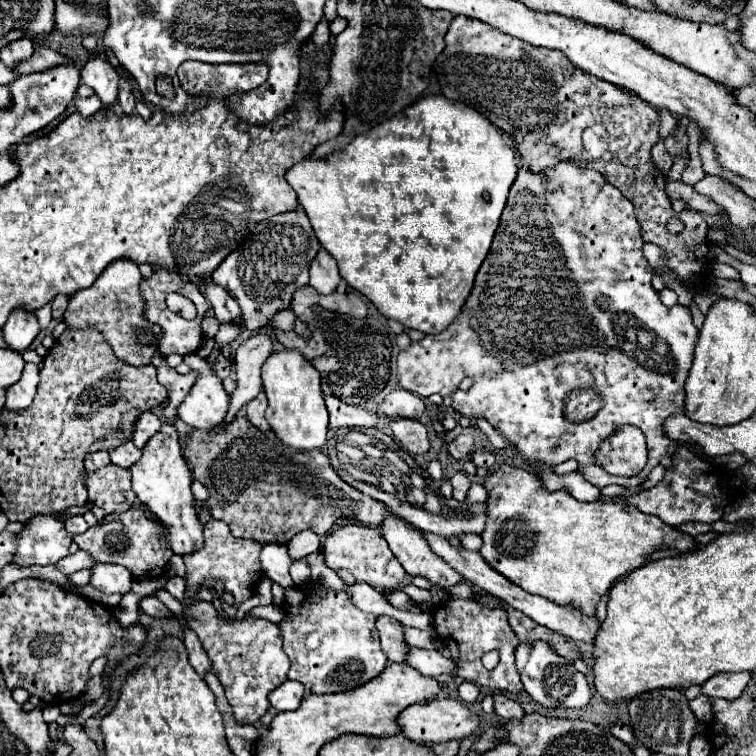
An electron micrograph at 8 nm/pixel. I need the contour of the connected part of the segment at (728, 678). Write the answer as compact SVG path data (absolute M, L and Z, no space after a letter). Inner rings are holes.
M717 673L703 685L703 693L709 697L723 697L723 699L737 699L745 691L747 683L751 681L751 673Z

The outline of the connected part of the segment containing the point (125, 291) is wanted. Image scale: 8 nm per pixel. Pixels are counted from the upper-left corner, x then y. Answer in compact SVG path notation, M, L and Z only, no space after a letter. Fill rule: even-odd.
M117 259L117 263L109 265L109 269L101 273L101 279L97 279L93 287L71 295L65 315L63 315L65 325L73 329L85 329L85 327L97 329L105 337L113 353L119 359L127 361L129 365L151 363L153 355L159 353L157 339L161 339L161 325L149 323L143 317L145 299L141 299L141 289L139 289L141 279L143 275L133 261Z

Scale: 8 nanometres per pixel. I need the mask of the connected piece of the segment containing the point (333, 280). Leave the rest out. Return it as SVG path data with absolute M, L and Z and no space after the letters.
M319 249L317 257L313 259L311 263L311 269L309 269L309 275L311 275L311 281L309 285L327 295L327 293L333 293L341 281L341 275L339 275L339 269L337 269L337 263L333 257L327 255L325 249Z

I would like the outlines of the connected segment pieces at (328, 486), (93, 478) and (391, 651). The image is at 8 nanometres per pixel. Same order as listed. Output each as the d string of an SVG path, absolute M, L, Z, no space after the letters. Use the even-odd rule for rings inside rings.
M245 415L209 431L193 429L185 437L183 457L187 459L193 477L209 489L209 499L203 503L203 509L207 509L213 519L225 521L235 537L253 539L257 543L289 543L293 535L305 529L311 529L317 535L327 535L339 517L363 525L381 525L385 517L385 505L363 495L355 487L349 487L321 451L295 451L281 443L273 431L263 433L253 427Z
M109 463L93 473L83 471L89 503L105 509L107 513L123 513L135 505L137 495L131 489L131 475L123 467Z
M377 617L377 631L379 631L383 653L387 655L387 659L403 663L407 643L403 639L403 629L401 629L399 621L395 621L391 617Z

